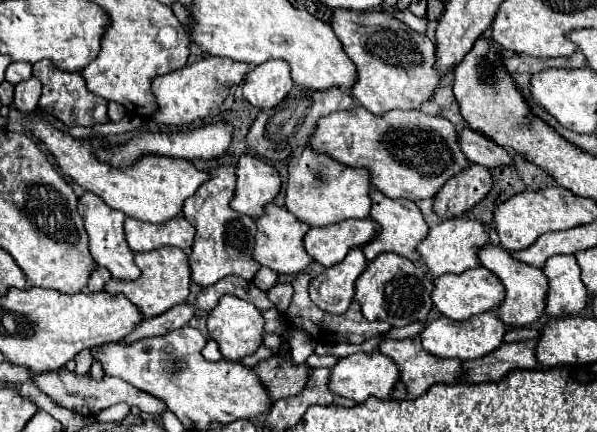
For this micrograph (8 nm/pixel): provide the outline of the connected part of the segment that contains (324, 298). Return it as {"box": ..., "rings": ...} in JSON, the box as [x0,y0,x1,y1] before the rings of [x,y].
{"box":[309,247,367,315],"rings":[[[359,247],[351,249],[341,263],[325,269],[311,281],[309,285],[311,301],[327,313],[335,315],[345,313],[353,301],[355,279],[365,271],[365,267],[367,259],[363,251]]]}

